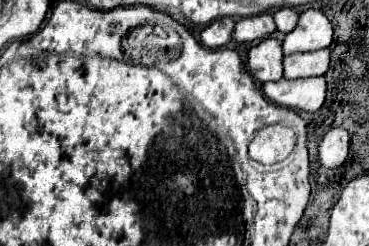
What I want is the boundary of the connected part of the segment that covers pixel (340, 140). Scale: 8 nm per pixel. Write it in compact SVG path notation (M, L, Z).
M331 128L319 142L319 162L325 168L337 168L347 160L349 134L343 128Z

